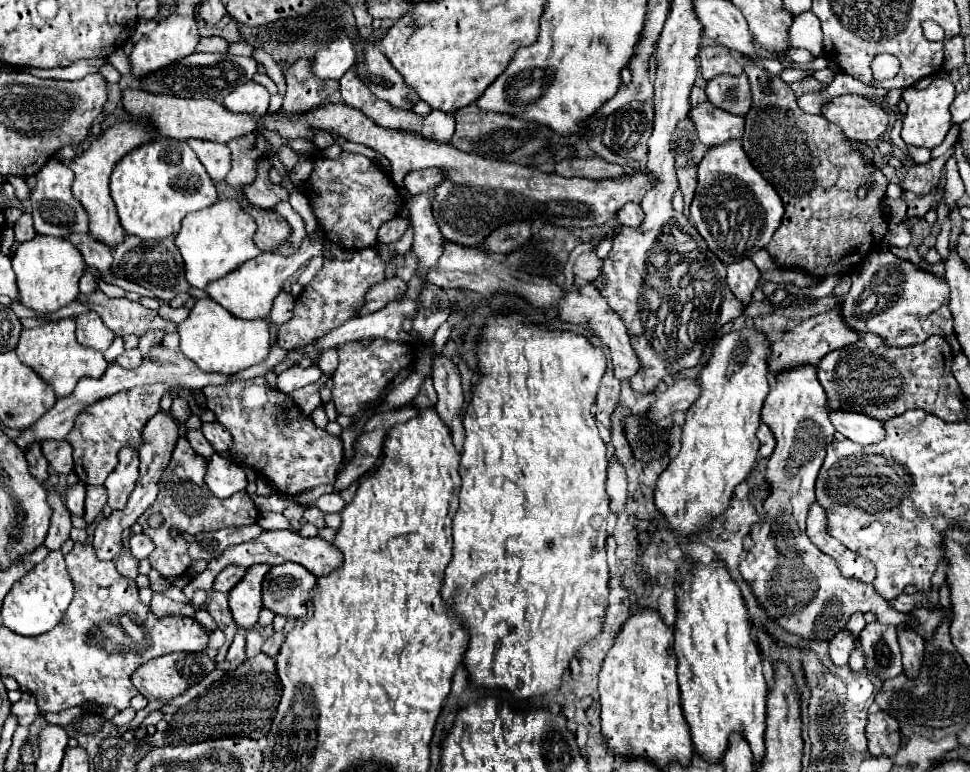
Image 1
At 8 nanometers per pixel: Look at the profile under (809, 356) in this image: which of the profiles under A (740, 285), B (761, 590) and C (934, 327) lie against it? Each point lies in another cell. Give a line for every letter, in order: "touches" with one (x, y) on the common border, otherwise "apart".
A: apart
B: touches (794, 369)
C: touches (846, 324)

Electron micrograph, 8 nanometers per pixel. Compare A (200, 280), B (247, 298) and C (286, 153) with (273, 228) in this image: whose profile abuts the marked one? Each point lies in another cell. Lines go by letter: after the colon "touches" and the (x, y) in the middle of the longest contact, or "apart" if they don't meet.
A: touches (256, 229)
B: touches (268, 250)
C: apart

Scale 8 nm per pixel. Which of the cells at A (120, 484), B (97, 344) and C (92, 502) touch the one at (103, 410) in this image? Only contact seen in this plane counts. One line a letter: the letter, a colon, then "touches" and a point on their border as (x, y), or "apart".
A: touches (117, 462)
B: apart
C: touches (95, 485)

